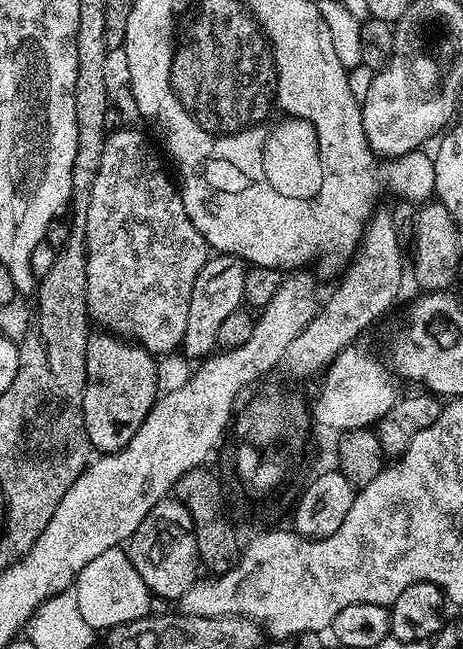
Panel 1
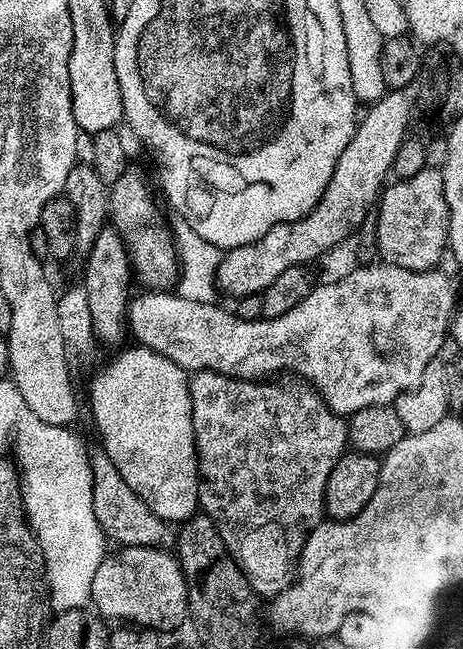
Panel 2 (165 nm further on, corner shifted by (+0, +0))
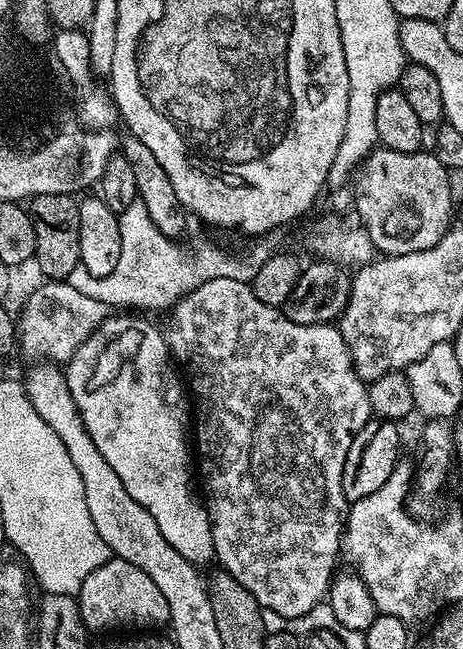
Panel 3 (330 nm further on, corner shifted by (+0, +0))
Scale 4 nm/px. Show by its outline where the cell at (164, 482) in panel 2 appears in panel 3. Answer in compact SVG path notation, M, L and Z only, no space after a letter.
M114 314L80 343L72 359L67 361L64 377L94 446L102 450L102 458L106 458L114 474L122 478L126 494L130 494L130 498L134 498L134 502L158 522L162 538L166 538L182 558L204 566L208 559L211 561L215 557L216 551L208 509L198 495L197 485L196 488L192 485L194 452L190 447L190 396L179 374L181 376L161 329L159 332L150 321L139 320L136 316Z

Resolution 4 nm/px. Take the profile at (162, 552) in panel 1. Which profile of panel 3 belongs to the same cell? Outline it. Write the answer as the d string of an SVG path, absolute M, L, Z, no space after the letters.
M111 557L98 569L86 576L77 592L80 618L89 631L108 630L120 624L124 626L165 625L169 618L169 603L162 590L151 581L145 571L120 557Z

